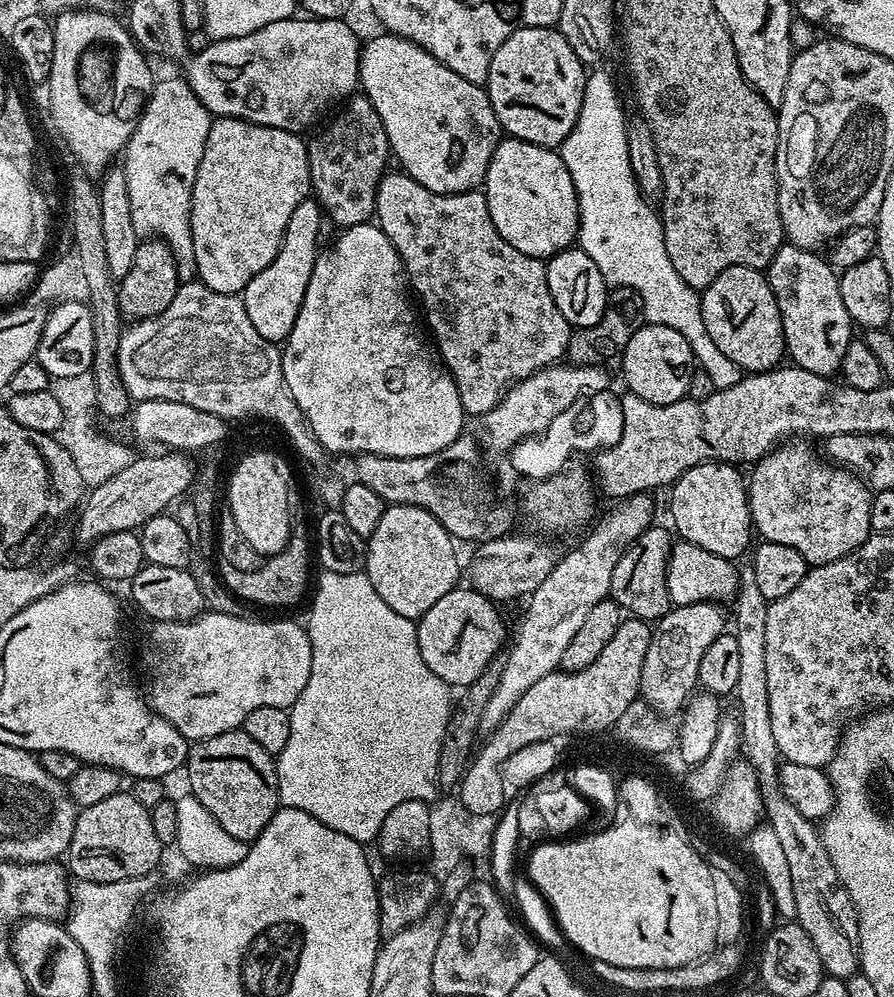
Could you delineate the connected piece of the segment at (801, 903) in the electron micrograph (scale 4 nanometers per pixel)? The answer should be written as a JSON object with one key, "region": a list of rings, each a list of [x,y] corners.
{"region":[[[748,562],[739,569],[740,587],[736,590],[736,628],[740,652],[740,672],[734,700],[740,703],[740,732],[744,735],[745,752],[760,782],[760,796],[764,799],[764,811],[767,823],[774,830],[778,842],[790,862],[790,882],[796,907],[795,923],[810,934],[814,950],[822,962],[825,973],[837,980],[847,981],[848,977],[860,972],[860,927],[856,907],[842,886],[830,854],[826,854],[821,829],[786,798],[780,789],[780,765],[782,757],[774,742],[774,730],[770,730],[770,698],[766,690],[766,610],[769,600],[762,598],[758,582],[754,578],[754,566]]]}

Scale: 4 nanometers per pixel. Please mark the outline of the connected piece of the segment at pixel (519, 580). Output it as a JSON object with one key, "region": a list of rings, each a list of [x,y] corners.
{"region":[[[499,536],[497,540],[485,540],[475,545],[476,553],[466,560],[466,580],[476,592],[488,597],[493,602],[516,600],[531,596],[547,576],[554,570],[558,551],[551,544],[551,539],[532,536]]]}

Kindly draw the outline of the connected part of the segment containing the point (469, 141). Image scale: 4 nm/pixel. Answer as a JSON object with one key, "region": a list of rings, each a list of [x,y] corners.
{"region":[[[379,35],[360,49],[359,87],[386,126],[395,163],[434,194],[471,192],[483,185],[490,158],[502,139],[487,91],[454,74],[450,66],[442,66],[422,46],[401,36]]]}

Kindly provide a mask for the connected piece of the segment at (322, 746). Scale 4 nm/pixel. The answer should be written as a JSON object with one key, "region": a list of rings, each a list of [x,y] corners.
{"region":[[[321,571],[319,575],[320,577],[317,580],[315,577],[314,580],[314,591],[311,593],[311,596],[313,595],[312,609],[308,612],[308,620],[306,619],[306,631],[312,647],[310,678],[306,681],[302,694],[298,694],[298,698],[292,703],[290,738],[285,748],[276,757],[278,794],[283,807],[306,810],[306,814],[318,818],[322,826],[330,826],[330,830],[338,830],[338,834],[346,834],[346,838],[354,838],[354,842],[368,846],[377,839],[387,814],[399,803],[411,800],[432,802],[437,799],[438,754],[442,754],[442,738],[446,734],[446,722],[454,707],[454,692],[449,684],[442,682],[442,678],[434,674],[434,670],[430,670],[430,666],[426,666],[426,662],[422,662],[422,650],[418,650],[417,621],[402,618],[402,614],[390,610],[390,606],[386,606],[386,602],[378,598],[378,590],[374,590],[367,574],[364,572],[338,574]]]}

